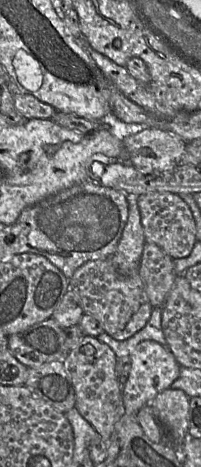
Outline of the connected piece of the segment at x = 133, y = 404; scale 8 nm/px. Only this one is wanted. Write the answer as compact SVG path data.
M155 341L140 342L129 356L131 369L127 381L122 385L125 414L136 415L144 405L151 401L179 377L181 366L170 349Z

